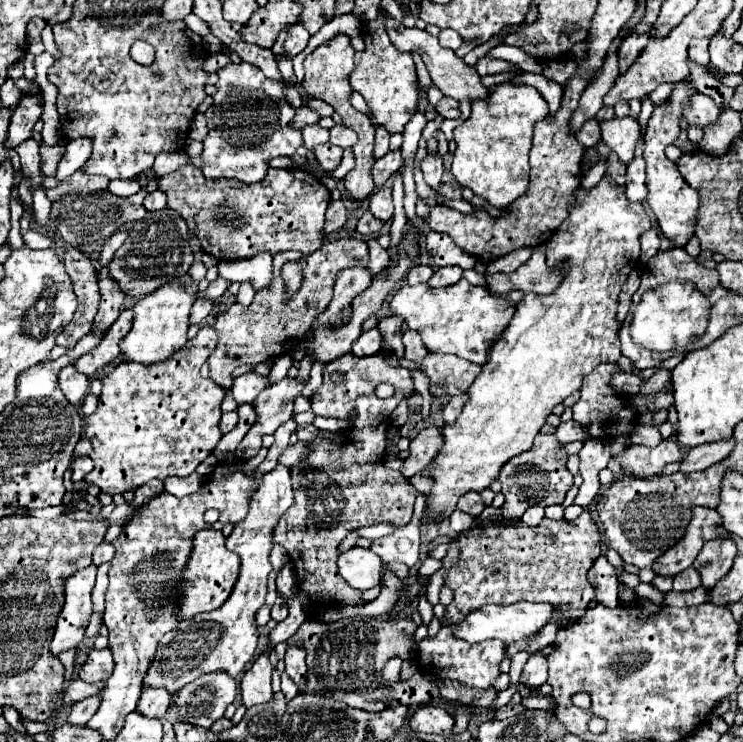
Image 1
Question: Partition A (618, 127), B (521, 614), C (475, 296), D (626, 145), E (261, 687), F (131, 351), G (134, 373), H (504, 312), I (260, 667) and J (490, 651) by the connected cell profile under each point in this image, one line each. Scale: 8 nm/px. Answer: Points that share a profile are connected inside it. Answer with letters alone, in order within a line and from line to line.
A D
B
C H
E I
F
G
J

